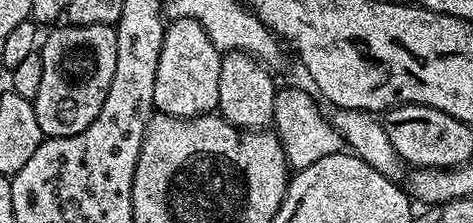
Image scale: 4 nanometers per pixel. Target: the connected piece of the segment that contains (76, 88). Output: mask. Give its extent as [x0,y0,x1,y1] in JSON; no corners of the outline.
[34,23,118,139]

